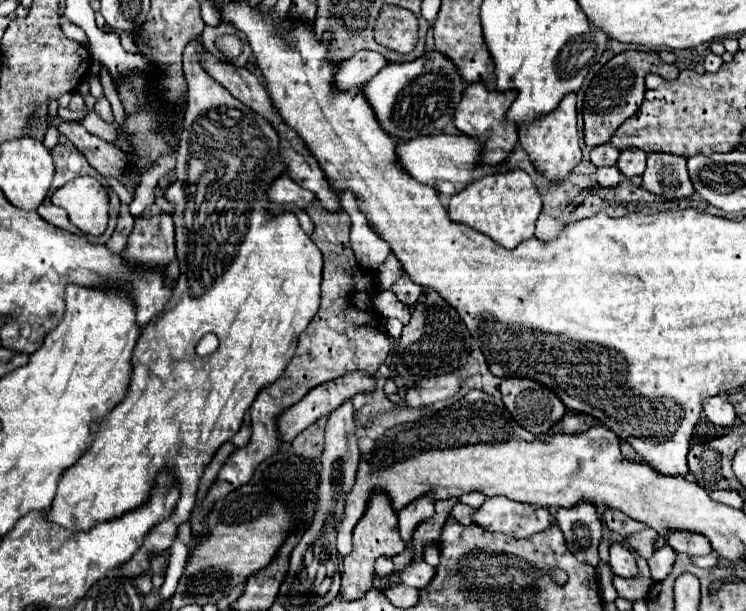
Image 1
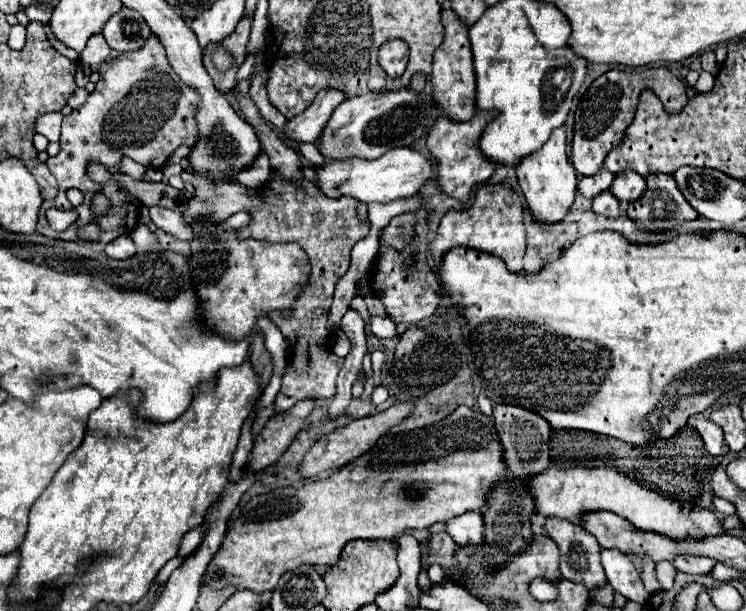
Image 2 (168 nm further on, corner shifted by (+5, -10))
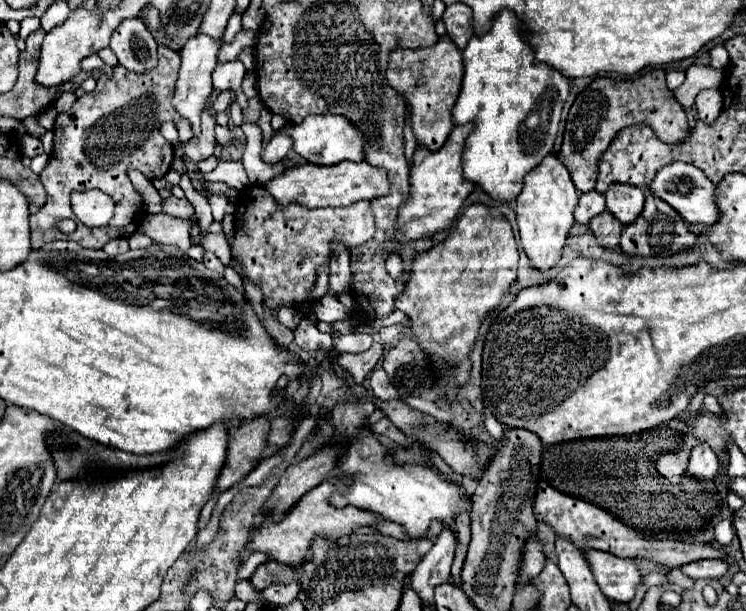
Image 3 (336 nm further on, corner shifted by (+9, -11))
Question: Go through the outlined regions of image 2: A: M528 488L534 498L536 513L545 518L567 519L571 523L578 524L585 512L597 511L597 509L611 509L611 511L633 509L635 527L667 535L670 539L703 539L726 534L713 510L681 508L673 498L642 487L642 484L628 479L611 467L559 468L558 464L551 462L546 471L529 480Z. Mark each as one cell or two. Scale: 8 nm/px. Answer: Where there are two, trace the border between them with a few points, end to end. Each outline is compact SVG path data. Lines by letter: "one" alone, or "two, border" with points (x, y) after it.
A: one

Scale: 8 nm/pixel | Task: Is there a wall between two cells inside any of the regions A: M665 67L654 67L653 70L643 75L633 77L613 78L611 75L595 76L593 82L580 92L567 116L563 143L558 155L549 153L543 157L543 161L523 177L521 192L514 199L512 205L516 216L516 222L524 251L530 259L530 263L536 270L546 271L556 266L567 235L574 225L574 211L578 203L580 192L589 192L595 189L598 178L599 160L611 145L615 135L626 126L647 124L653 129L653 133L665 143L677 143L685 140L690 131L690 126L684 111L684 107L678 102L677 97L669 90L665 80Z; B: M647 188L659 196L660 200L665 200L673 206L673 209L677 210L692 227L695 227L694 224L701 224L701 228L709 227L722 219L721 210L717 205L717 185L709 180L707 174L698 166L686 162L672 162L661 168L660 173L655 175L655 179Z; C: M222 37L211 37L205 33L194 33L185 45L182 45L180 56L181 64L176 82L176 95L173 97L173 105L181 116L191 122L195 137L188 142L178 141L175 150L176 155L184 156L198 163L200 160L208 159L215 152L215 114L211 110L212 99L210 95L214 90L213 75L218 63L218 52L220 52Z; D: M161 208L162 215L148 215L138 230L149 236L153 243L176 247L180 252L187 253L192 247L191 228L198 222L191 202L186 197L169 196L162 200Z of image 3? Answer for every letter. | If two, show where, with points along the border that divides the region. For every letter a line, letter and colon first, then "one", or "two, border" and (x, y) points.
A: two, border (558, 155), (558, 159), (568, 171), (570, 180), (577, 190)
B: one
C: two, border (209, 96), (200, 111), (197, 135)
D: two, border (163, 214), (181, 218), (194, 216)

